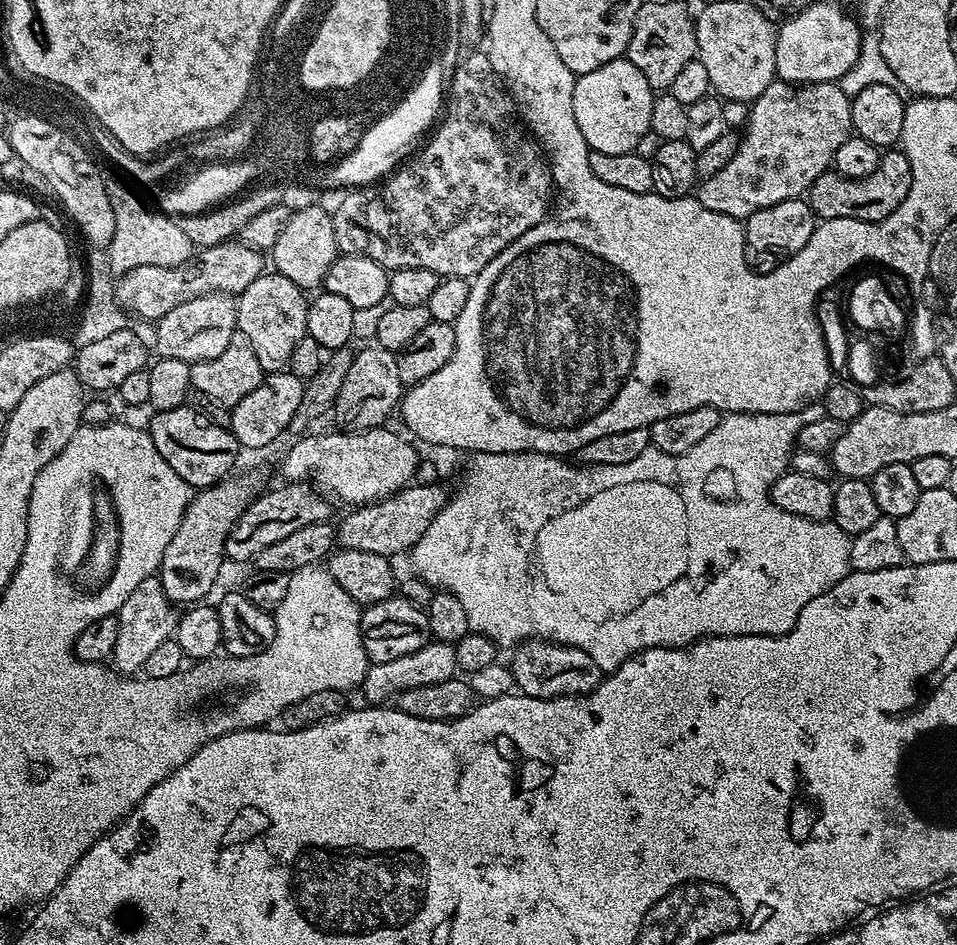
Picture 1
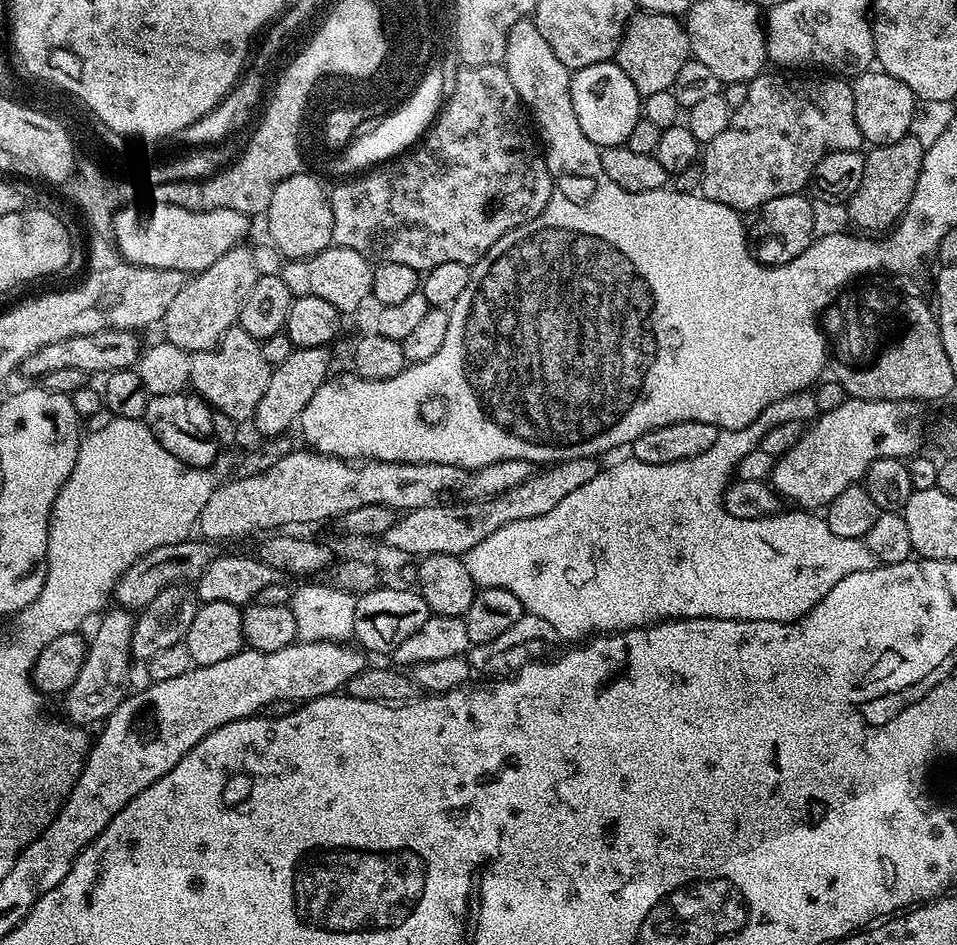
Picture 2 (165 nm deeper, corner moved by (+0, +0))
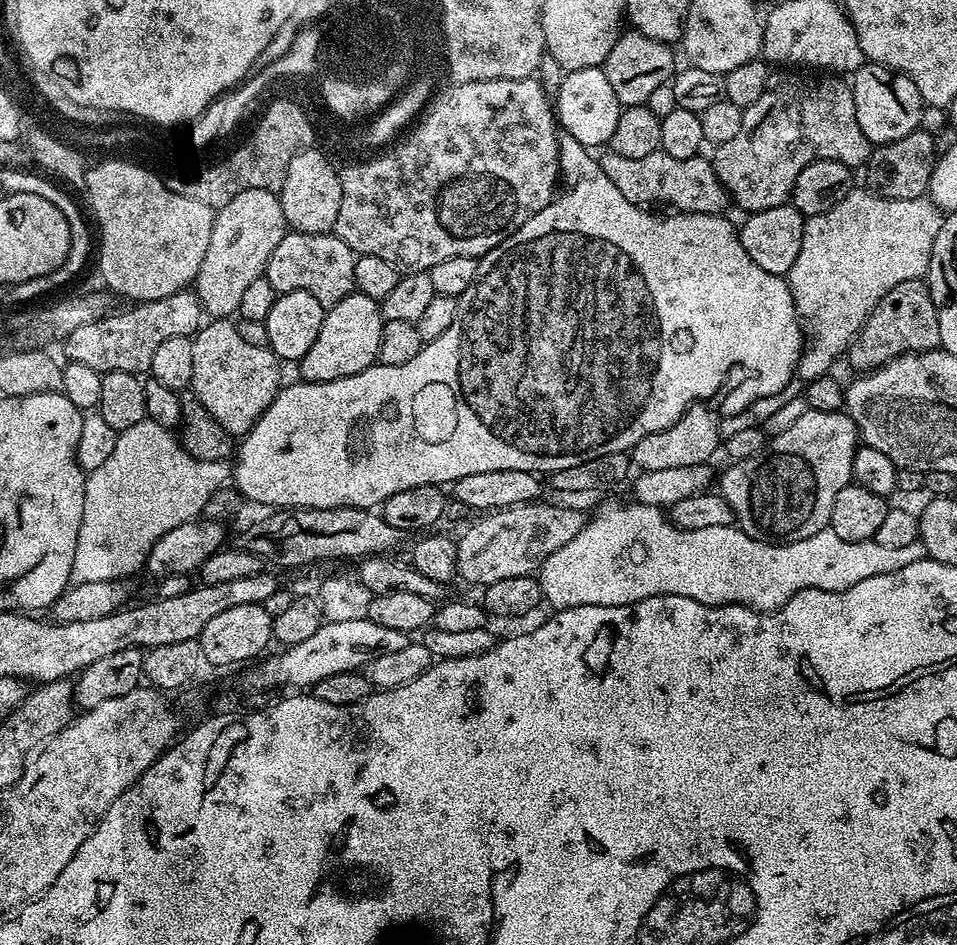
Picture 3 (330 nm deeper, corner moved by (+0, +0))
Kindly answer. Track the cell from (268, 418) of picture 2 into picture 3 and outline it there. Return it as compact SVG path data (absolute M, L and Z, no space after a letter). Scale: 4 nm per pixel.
M358 291L342 298L342 302L325 311L322 330L318 330L314 346L310 346L310 350L306 350L304 357L298 361L299 379L334 382L338 378L346 378L372 367L377 363L380 354L384 321L379 303L374 298Z

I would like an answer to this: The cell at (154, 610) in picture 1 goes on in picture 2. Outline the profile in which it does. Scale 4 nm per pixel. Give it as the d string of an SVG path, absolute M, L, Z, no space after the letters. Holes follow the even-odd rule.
M119 606L113 607L113 609L113 612L105 611L99 617L99 620L101 619L100 625L97 626L96 633L90 636L88 653L82 662L82 670L74 683L68 687L68 691L63 693L62 700L64 700L65 712L63 715L73 725L96 723L99 725L116 709L117 704L122 699L122 692L119 692L116 687L128 676L128 664L130 665L132 660L134 616L131 611ZM108 684L112 688L108 688Z

